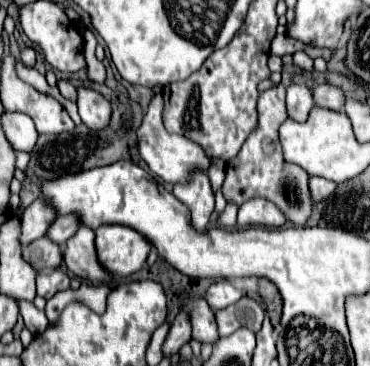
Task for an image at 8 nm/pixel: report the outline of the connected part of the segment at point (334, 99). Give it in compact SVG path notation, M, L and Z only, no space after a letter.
M320 83L312 89L312 97L314 97L314 105L318 107L326 107L326 109L336 109L340 111L344 105L344 93L342 89L328 85L328 83Z

